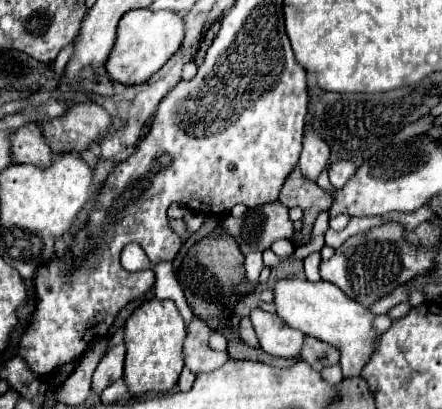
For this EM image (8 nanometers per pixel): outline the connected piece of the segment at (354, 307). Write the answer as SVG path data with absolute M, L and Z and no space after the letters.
M299 277L277 279L273 287L273 303L279 319L283 319L289 327L301 331L303 335L311 335L329 345L335 345L341 351L339 363L343 377L357 377L371 359L371 353L375 353L375 345L379 341L373 331L375 315L371 315L367 307L345 297L343 291L339 291L337 285L331 285L329 281L313 283Z

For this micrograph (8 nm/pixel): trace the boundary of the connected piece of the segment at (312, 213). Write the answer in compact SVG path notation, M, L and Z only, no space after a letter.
M295 167L291 171L291 175L285 179L283 189L279 191L279 201L285 207L297 207L299 205L303 209L303 229L293 233L293 237L291 237L291 241L295 241L299 245L311 233L315 217L321 211L331 207L333 195L325 193L317 183L309 181L307 177L303 177L299 167Z

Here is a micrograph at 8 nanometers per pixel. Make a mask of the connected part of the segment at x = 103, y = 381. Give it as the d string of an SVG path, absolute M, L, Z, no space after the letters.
M123 343L105 353L105 357L99 361L99 365L93 373L91 389L95 393L101 393L107 385L111 385L113 381L123 377L123 359L125 359L125 345Z

